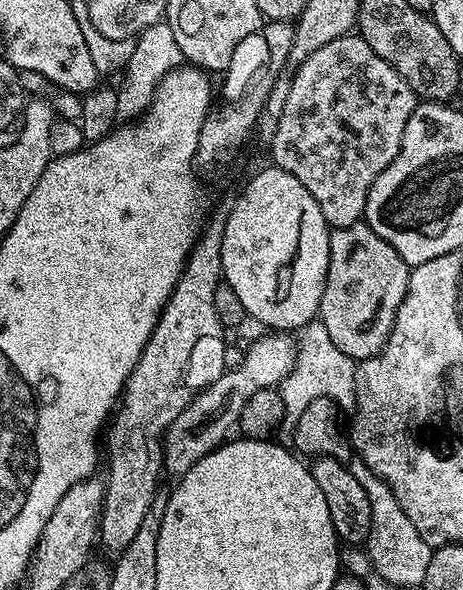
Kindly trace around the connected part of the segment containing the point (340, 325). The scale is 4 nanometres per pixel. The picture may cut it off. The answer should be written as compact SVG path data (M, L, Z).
M366 223L331 229L329 271L317 314L325 331L329 331L329 339L357 363L380 353L389 339L410 278L411 269L405 259Z

